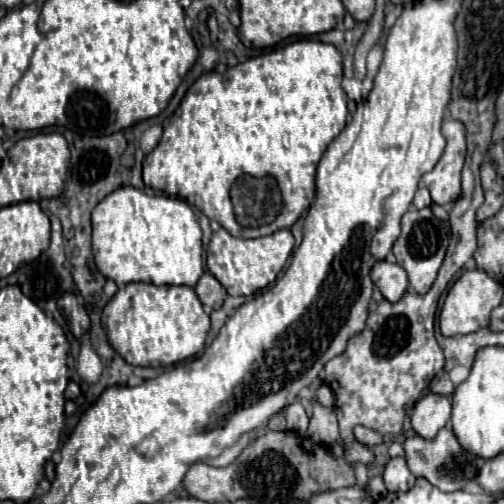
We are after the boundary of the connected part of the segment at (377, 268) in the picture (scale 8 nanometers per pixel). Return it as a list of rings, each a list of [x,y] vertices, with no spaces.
[[[386,260],[374,264],[372,280],[380,288],[384,298],[390,302],[400,300],[400,296],[404,296],[408,288],[408,274],[404,272],[404,268],[398,264],[390,264]]]

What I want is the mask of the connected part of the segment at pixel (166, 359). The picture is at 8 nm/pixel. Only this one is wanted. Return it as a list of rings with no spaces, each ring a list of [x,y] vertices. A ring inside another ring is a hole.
[[[130,282],[122,286],[102,310],[102,326],[110,346],[132,366],[170,366],[200,352],[210,330],[210,318],[204,312],[194,288],[156,286],[148,282]]]

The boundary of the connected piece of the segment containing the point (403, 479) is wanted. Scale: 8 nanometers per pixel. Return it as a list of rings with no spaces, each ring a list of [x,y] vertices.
[[[392,458],[384,468],[384,482],[388,492],[408,492],[414,478],[408,470],[408,464],[404,458]]]

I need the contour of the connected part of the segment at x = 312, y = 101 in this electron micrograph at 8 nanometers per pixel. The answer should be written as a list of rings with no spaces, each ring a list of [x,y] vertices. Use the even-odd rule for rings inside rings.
[[[296,40],[274,52],[230,66],[226,68],[224,74],[218,72],[202,74],[188,88],[178,108],[180,124],[176,110],[168,122],[168,130],[164,128],[162,140],[158,142],[154,152],[150,152],[144,158],[142,177],[145,186],[162,190],[176,198],[184,198],[188,204],[194,204],[210,220],[220,222],[232,236],[238,238],[256,238],[272,234],[280,228],[290,228],[300,218],[300,214],[312,204],[316,196],[314,178],[318,162],[328,144],[346,126],[348,104],[346,92],[342,90],[340,84],[342,84],[342,54],[332,44],[312,40]]]

